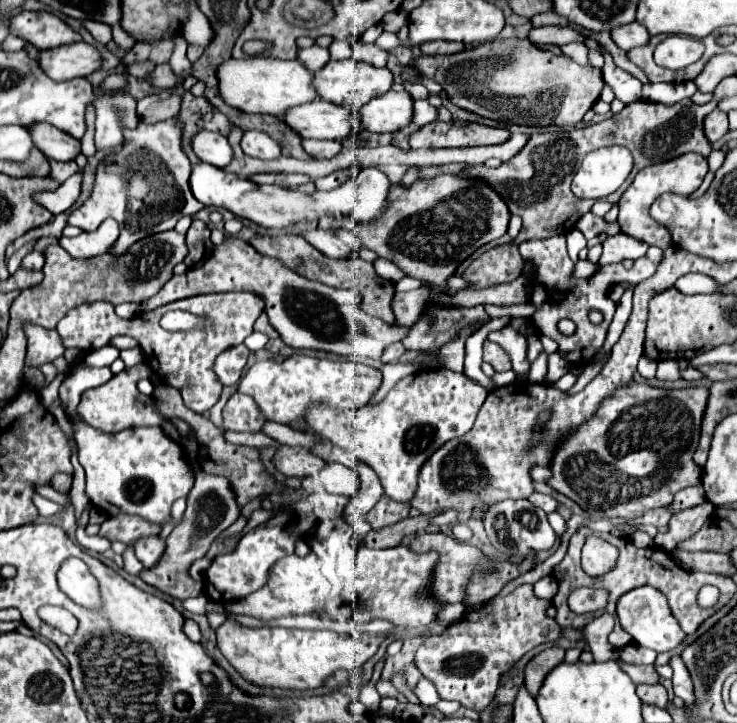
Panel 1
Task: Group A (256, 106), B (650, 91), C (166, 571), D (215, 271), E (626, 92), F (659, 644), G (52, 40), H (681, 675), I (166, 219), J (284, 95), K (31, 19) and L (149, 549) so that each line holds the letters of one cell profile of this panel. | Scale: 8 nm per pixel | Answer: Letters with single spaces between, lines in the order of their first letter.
A J
B
C
D
E
F
G K
H
I
L

